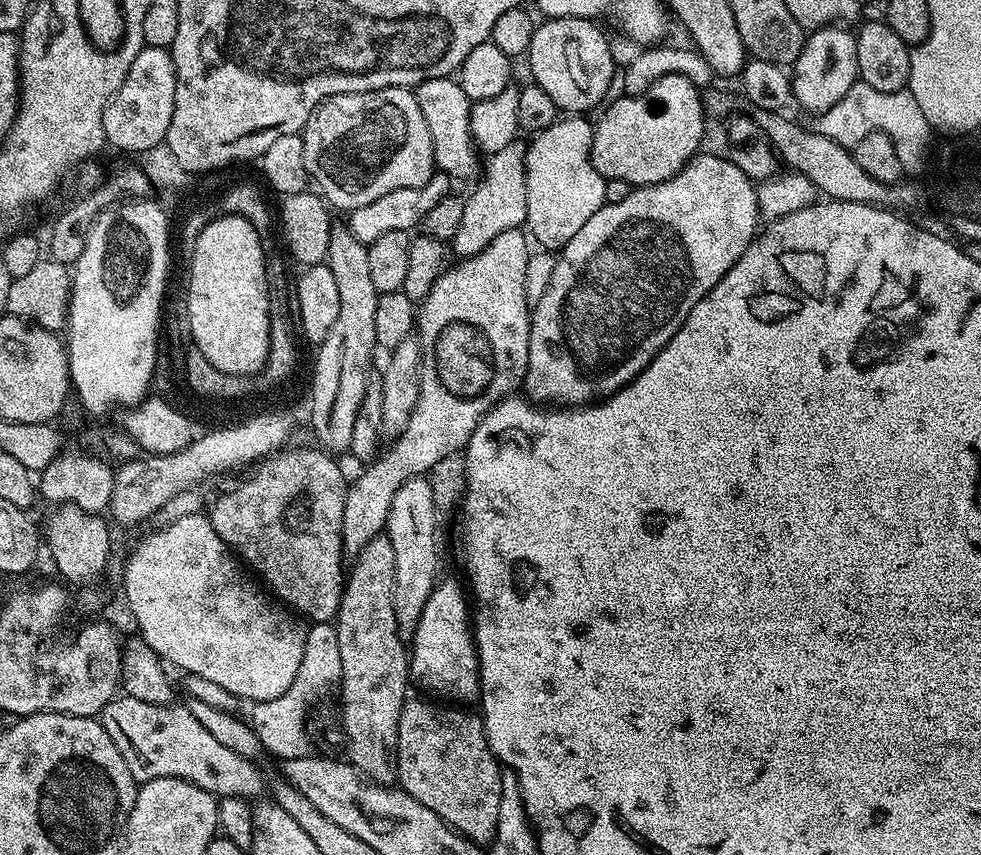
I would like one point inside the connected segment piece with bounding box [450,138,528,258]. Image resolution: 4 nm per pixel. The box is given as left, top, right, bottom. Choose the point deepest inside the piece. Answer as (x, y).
(498, 204)

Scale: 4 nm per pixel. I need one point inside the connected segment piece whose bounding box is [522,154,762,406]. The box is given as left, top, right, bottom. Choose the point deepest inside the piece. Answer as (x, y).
(624, 285)

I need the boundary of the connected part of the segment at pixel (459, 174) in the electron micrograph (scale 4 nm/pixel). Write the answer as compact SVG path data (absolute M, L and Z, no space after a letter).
M452 76L430 78L416 85L414 91L418 110L422 110L422 118L426 118L426 130L430 130L430 142L434 146L437 169L456 182L468 180L472 175L475 177L481 171L482 160L476 144L472 141L470 130L473 101L469 100L466 90L462 90L459 79Z

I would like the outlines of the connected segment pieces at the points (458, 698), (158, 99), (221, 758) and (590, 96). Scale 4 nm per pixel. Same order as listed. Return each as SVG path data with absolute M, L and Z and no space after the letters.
M441 579L430 594L430 598L426 598L426 610L422 610L422 618L418 618L416 632L410 641L410 680L415 687L417 684L424 691L421 693L431 694L444 702L468 706L471 705L468 703L471 700L473 703L480 694L480 663L476 653L476 637L470 619L470 600L466 595L465 585L461 581L460 584L456 580Z
M144 47L130 62L130 70L122 82L122 86L113 94L111 102L104 111L104 138L109 145L121 148L124 152L148 152L165 143L170 130L170 118L174 118L174 86L176 75L174 74L174 62L172 53L166 48Z
M120 694L105 704L98 719L106 734L110 734L114 746L118 746L122 762L130 766L130 774L137 782L178 778L217 798L256 798L263 793L260 792L263 788L265 791L266 780L264 784L261 765L222 746L222 742L217 742L183 703L154 706L150 702Z
M548 18L536 25L536 33L526 53L528 68L532 71L530 80L531 83L542 86L546 94L550 94L550 99L556 103L561 113L588 114L591 108L599 109L609 95L611 80L617 73L618 66L612 61L612 48L598 25L599 23L582 18Z

